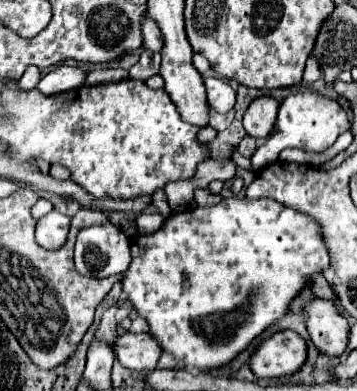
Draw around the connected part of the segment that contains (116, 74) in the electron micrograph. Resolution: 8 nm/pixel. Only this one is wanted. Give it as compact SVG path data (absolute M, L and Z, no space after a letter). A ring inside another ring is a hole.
M97 68L88 71L84 85L94 86L98 84L107 84L118 82L129 77L128 71L123 68Z

